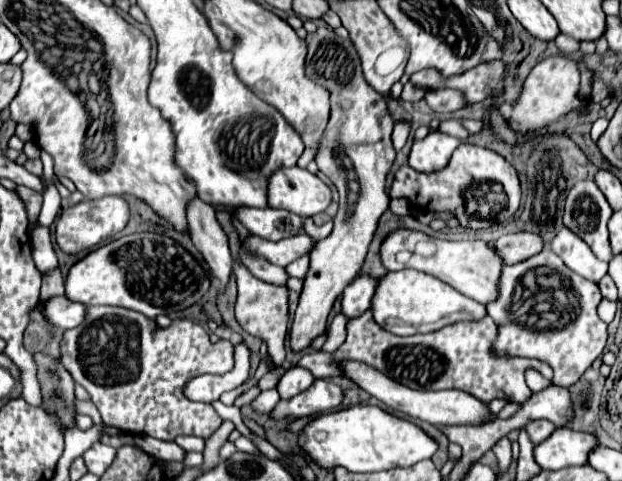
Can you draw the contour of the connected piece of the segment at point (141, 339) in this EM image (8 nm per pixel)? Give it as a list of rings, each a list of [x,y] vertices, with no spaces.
[[[102,305],[88,307],[86,321],[80,327],[68,329],[64,333],[62,361],[74,377],[74,381],[88,391],[106,425],[114,425],[116,429],[128,433],[138,433],[140,425],[140,433],[146,433],[146,419],[172,419],[170,433],[210,437],[222,425],[222,419],[212,405],[188,401],[188,397],[184,397],[184,385],[204,373],[228,373],[234,365],[232,349],[234,345],[230,341],[218,341],[218,345],[210,343],[204,327],[188,319],[176,319],[170,327],[160,329],[152,319],[148,319],[142,313]]]

